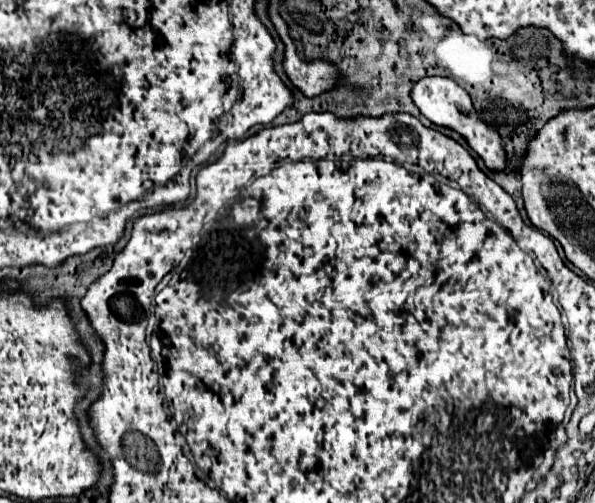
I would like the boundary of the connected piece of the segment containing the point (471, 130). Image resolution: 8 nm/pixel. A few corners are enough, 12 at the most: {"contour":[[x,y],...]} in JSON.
{"contour":[[422,77],[410,97],[434,125],[466,137],[486,167],[506,155],[496,129],[450,77]]}

